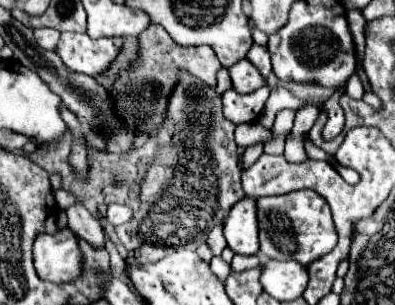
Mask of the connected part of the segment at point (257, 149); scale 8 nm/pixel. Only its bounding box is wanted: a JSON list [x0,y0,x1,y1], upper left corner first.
[242,146,262,170]

